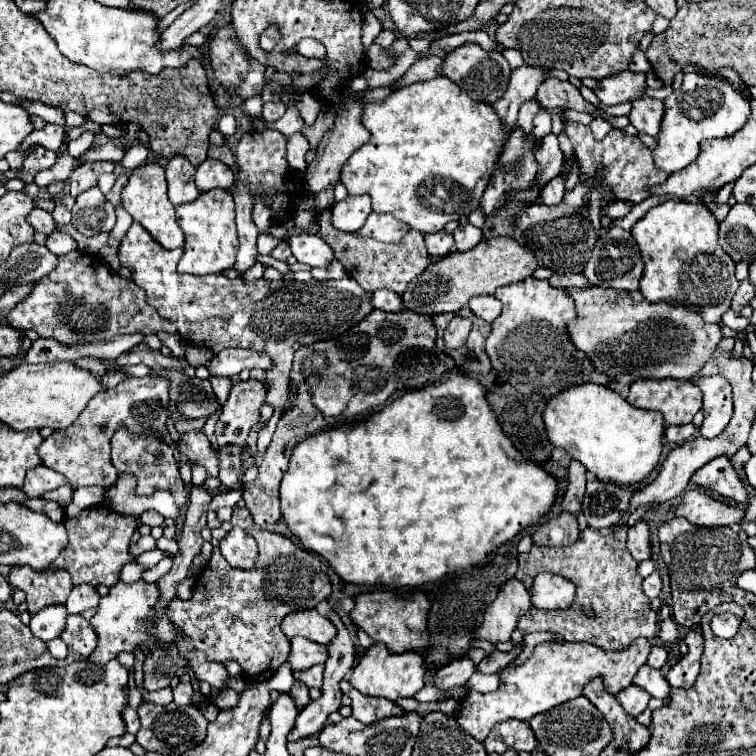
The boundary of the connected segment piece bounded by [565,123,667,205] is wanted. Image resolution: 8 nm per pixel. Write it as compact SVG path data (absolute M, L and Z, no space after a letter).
M567 123L565 131L575 147L581 185L591 185L591 189L595 189L595 185L609 187L615 201L629 201L635 205L649 195L653 185L659 185L667 179L659 169L655 169L651 149L647 149L639 137L631 137L625 131L613 129L603 141L595 141L591 137L591 129L581 123Z

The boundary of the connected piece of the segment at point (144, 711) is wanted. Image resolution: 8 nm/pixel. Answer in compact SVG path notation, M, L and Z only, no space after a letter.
M141 701L137 715L139 715L139 721L141 721L141 729L137 733L137 743L145 751L157 751L157 753L165 753L165 755L171 755L171 753L183 755L187 749L193 749L195 745L205 741L209 721L201 713L201 709L195 707L195 705L179 707L175 703L155 705L151 701Z

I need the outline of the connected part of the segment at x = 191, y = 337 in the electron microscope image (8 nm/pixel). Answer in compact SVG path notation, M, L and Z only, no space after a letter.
M137 223L129 227L119 245L119 261L131 271L133 283L145 291L147 303L155 307L163 319L177 325L177 333L185 341L209 347L213 353L229 347L265 351L272 359L271 369L265 372L269 384L265 401L275 407L275 413L258 435L256 464L259 467L281 419L281 405L287 401L293 353L303 345L339 337L355 327L373 311L371 293L359 287L349 275L339 281L311 279L309 283L267 283L265 279L259 279L245 283L243 279L227 279L221 273L201 277L177 273L181 253L183 249L165 251Z

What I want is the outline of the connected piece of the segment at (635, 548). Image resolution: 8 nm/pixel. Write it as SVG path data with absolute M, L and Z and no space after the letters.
M645 517L641 521L637 521L633 527L629 527L627 547L635 561L651 559L653 553L651 553L651 543L649 543L649 525L647 525Z

